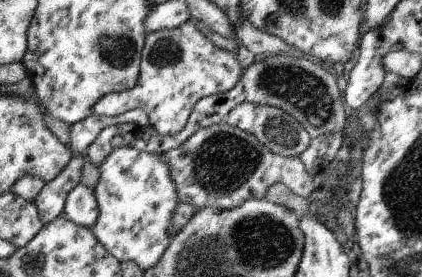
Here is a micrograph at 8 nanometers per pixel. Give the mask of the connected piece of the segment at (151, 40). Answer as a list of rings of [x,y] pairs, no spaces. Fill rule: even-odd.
[[[193,19],[176,29],[148,33],[144,44],[140,77],[131,90],[113,92],[96,105],[94,113],[101,116],[121,116],[140,108],[149,115],[149,126],[165,136],[180,133],[191,119],[196,105],[205,97],[229,92],[244,76],[233,51],[217,49],[199,33]]]

